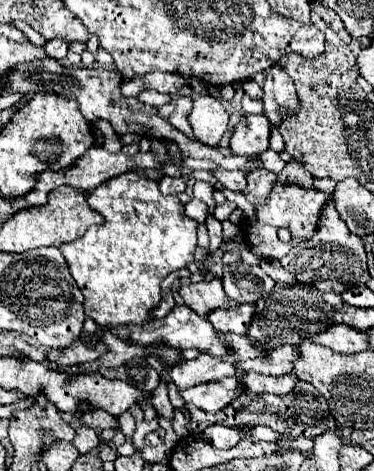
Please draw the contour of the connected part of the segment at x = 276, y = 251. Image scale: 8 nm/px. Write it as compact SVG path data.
M276 182L272 186L268 202L266 204L256 204L254 206L254 210L256 210L254 218L248 220L246 226L244 226L244 238L246 238L246 244L248 244L250 252L260 258L260 248L264 248L266 258L280 260L282 256L288 254L290 244L280 242L278 230L288 228L290 234L292 234L292 242L310 240L312 234L318 230L318 218L320 218L320 212L322 212L322 208L324 208L324 204L328 200L330 200L328 192L304 190L304 188L296 186L296 184L280 184L280 182Z

